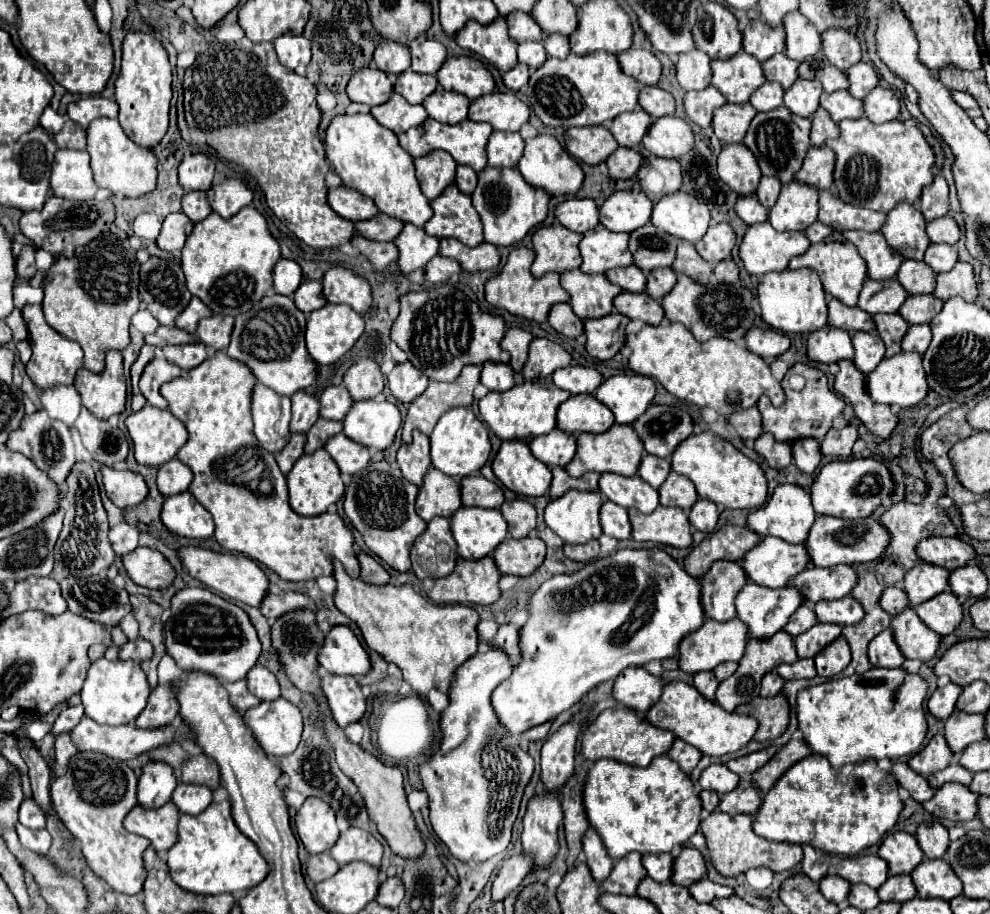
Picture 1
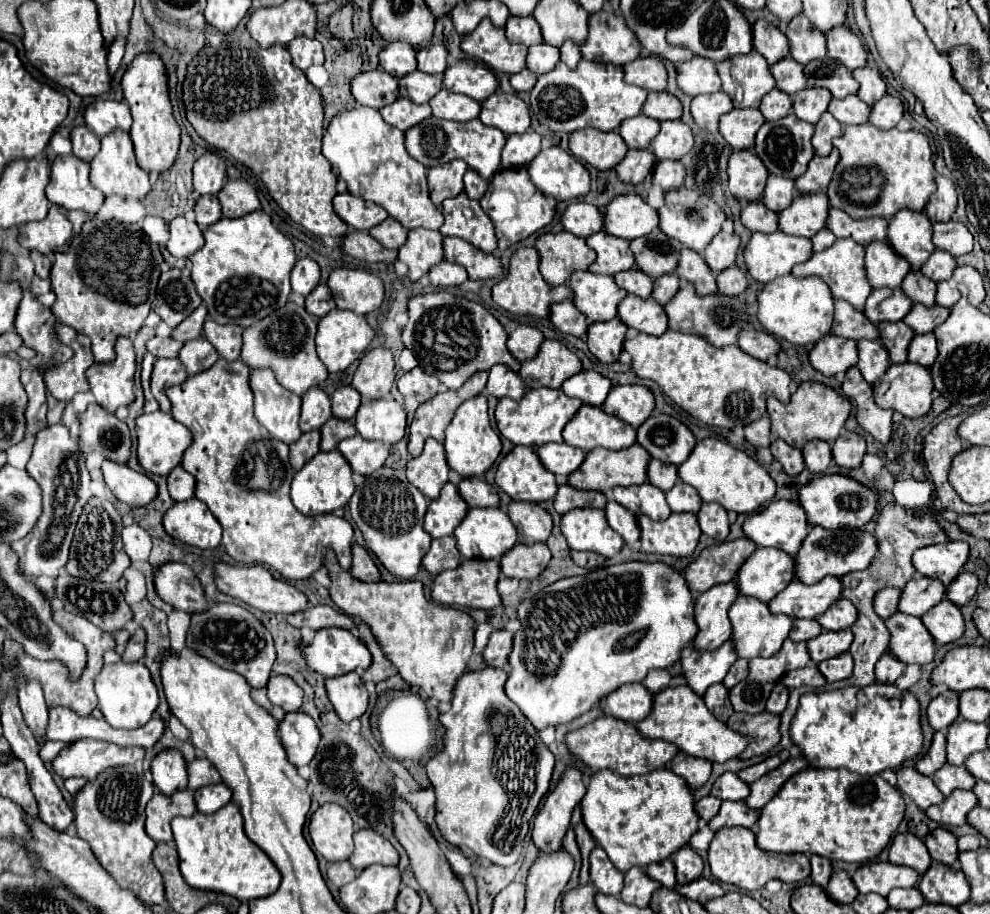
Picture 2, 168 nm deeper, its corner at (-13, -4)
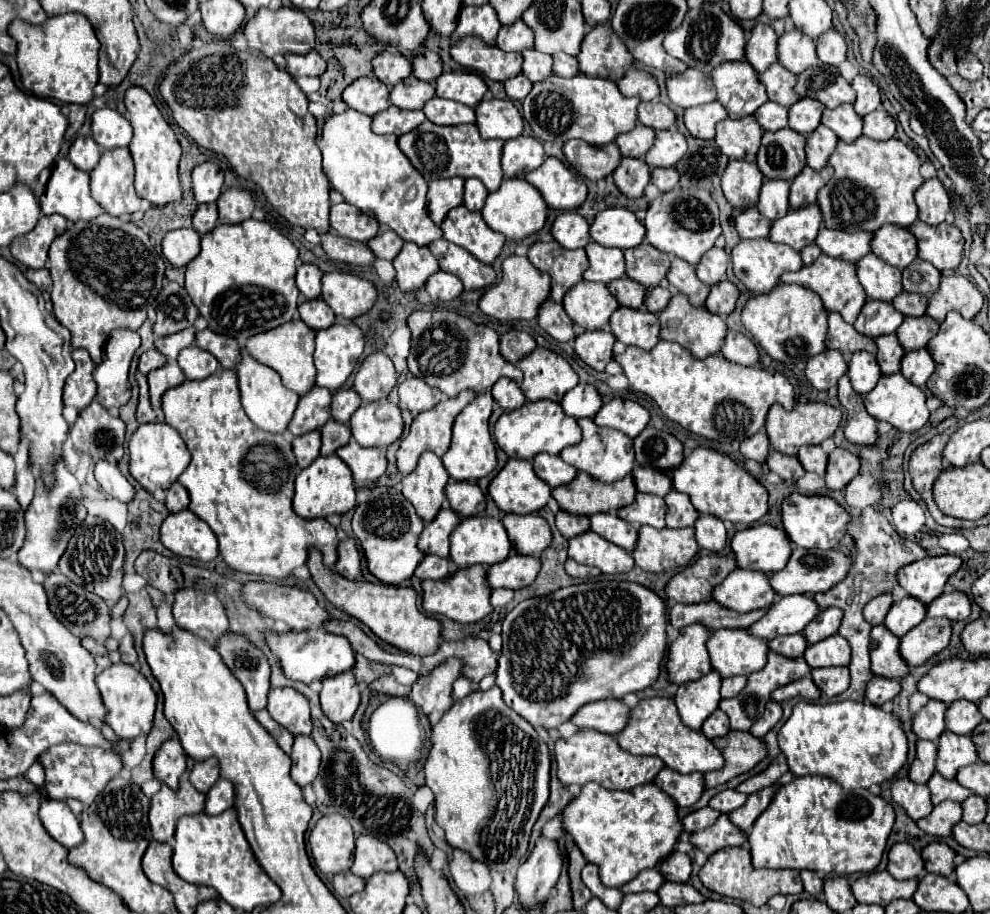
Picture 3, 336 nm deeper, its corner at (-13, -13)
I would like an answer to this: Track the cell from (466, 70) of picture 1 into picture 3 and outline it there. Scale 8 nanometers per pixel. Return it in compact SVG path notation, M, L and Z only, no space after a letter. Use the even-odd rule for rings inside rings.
M451 71L443 73L435 81L435 91L443 99L453 99L459 103L465 103L469 107L477 107L489 87L485 81L471 71Z

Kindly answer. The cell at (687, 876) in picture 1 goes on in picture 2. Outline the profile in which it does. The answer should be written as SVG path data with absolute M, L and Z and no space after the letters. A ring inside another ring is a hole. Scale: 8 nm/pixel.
M689 846L681 848L681 852L675 852L671 856L675 870L677 870L677 884L687 884L693 882L701 876L703 872L703 860L699 854L695 854Z

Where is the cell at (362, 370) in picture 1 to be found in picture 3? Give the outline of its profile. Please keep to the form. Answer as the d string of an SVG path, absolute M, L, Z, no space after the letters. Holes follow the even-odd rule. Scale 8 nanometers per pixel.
M371 353L355 375L353 389L365 403L385 399L397 383L397 371L393 361L385 353Z

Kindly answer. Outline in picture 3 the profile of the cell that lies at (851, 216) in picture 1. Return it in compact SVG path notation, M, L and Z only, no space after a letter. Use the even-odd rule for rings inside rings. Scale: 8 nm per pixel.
M823 227L821 233L817 235L815 243L821 247L823 253L855 263L871 251L871 241L873 241L871 231L847 233L847 231L837 231L837 229Z

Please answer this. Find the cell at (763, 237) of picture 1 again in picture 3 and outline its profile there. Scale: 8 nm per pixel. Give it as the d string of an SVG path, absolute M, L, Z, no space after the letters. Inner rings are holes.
M743 239L731 253L731 263L733 263L733 273L737 279L745 283L749 291L755 295L761 293L771 293L777 285L783 273L787 271L797 271L803 267L801 253L791 249L789 245L783 243L773 243L771 239Z

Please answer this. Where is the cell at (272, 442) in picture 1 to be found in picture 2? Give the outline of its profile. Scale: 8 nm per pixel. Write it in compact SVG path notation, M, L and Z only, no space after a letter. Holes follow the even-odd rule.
M253 368L249 386L255 396L255 418L265 426L277 440L293 444L301 430L297 426L301 414L301 398L285 390L273 370Z

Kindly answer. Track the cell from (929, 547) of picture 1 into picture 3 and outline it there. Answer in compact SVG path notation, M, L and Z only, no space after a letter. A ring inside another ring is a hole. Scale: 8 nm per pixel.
M939 555L925 557L921 561L909 563L901 569L899 585L913 597L931 603L935 597L943 593L947 579L961 569L959 555Z

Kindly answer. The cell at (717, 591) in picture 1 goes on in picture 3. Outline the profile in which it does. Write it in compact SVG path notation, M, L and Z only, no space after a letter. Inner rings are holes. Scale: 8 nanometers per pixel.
M693 623L679 631L679 637L669 647L667 659L669 679L675 685L695 681L711 671L707 639L709 629L703 623Z

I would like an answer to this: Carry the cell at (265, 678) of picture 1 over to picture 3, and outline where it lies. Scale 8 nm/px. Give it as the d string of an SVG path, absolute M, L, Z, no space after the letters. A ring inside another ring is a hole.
M289 687L271 689L267 711L279 725L287 727L293 735L311 733L309 701L295 689L289 689Z

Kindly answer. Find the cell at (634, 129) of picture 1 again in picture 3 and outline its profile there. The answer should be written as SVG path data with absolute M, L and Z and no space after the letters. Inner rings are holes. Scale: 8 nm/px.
M641 123L629 133L621 133L617 137L617 145L625 157L643 157L651 149L653 141L655 141L655 131Z

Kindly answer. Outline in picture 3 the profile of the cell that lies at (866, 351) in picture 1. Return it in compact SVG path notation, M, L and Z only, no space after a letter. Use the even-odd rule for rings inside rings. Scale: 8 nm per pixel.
M857 351L853 353L851 361L849 361L849 379L851 379L851 385L857 393L865 395L873 389L873 385L877 385L877 381L881 379L881 369L879 369L879 363L875 359L875 355L871 353L865 353L865 351Z

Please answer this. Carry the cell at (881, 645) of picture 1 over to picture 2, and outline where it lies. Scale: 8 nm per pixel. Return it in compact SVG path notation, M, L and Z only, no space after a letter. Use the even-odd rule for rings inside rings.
M885 652L885 654L881 656L881 660L877 662L877 668L875 668L875 672L877 672L877 682L895 684L895 680L903 674L903 670L905 670L905 664L899 662L899 660L895 660L889 652Z

